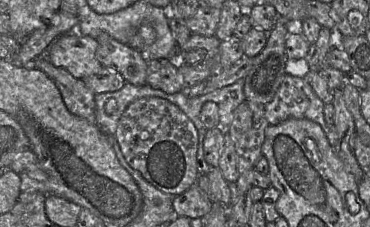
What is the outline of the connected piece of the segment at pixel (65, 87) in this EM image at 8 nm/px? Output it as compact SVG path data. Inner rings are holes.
M46 55L34 61L34 67L43 71L58 87L67 109L75 116L96 124L95 94L82 79L72 76L66 69L54 66Z

